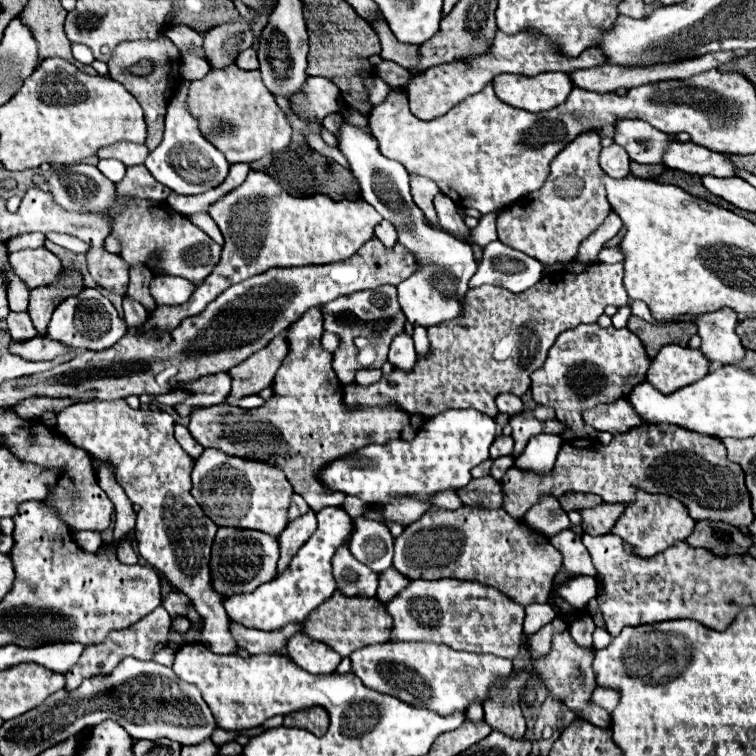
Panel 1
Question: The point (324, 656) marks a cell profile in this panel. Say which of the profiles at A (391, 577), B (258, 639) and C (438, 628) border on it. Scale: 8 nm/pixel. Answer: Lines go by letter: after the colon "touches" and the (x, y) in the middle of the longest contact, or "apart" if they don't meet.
A: apart
B: touches (293, 634)
C: apart

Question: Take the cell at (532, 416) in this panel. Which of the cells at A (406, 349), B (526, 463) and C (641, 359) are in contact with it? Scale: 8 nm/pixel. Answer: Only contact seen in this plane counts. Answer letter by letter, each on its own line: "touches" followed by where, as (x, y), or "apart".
A: apart
B: touches (535, 435)
C: touches (555, 414)

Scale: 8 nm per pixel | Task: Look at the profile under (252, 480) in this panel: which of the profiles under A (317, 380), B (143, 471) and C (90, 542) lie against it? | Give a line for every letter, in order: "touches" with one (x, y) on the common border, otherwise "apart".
A: touches (256, 462)
B: touches (197, 501)
C: apart

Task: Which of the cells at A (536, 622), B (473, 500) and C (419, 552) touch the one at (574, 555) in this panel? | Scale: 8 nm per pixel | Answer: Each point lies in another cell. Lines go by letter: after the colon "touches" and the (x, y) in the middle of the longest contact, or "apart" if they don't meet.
A: apart
B: apart
C: touches (559, 551)

